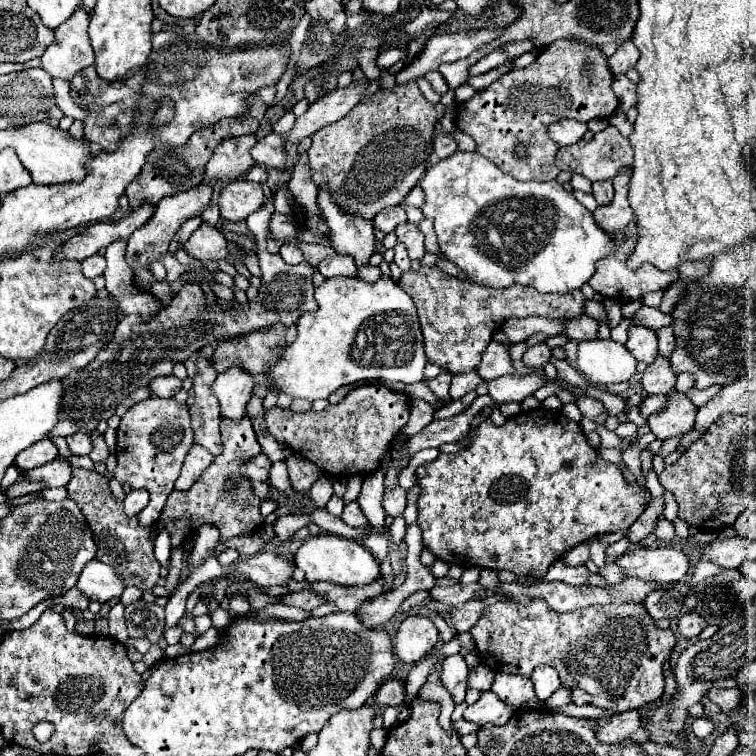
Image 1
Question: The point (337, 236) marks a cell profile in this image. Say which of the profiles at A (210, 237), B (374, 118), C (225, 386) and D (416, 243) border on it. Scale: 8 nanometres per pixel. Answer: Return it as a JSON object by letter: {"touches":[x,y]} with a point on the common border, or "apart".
{"A":"apart","B":{"touches":[339,208]},"C":"apart","D":"apart"}

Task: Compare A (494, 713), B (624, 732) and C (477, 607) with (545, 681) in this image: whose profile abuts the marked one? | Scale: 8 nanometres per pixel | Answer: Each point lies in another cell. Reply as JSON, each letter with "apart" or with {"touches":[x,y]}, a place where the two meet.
{"A":"apart","B":"apart","C":"apart"}

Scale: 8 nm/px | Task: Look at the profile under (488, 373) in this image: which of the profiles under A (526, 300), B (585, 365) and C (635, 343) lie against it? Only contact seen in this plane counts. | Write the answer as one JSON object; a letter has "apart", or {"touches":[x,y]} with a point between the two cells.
{"A":{"touches":[481,354]},"B":"apart","C":"apart"}

